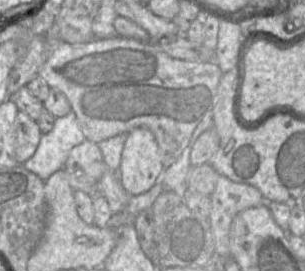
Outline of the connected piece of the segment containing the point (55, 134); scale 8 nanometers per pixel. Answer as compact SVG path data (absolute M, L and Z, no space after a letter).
M71 111L55 119L53 129L42 135L34 155L22 165L46 180L56 171L63 169L70 151L84 141L86 138Z

